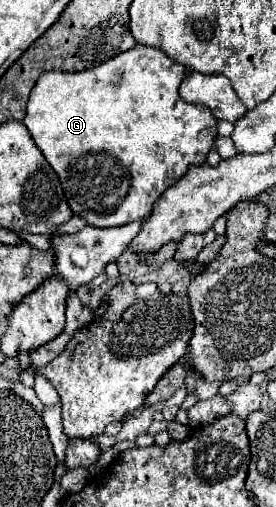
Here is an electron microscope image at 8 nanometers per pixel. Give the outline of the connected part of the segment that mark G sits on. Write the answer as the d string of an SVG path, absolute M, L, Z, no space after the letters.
M137 44L135 48L117 54L115 58L103 62L103 64L97 66L97 68L83 70L83 72L77 72L77 74L75 74L75 72L61 72L61 70L45 72L45 74L37 80L37 84L35 84L35 88L33 88L33 92L31 92L29 104L27 104L27 116L25 116L23 124L25 124L27 130L31 132L35 144L41 148L45 160L47 160L47 162L51 164L51 168L57 172L71 212L73 212L75 216L81 216L89 226L95 226L95 228L111 228L111 226L123 226L123 224L129 224L129 222L135 222L135 220L141 220L141 218L149 216L153 204L159 200L159 196L165 192L167 186L175 184L175 182L187 172L187 168L189 168L191 164L195 164L195 166L205 164L205 158L207 158L207 154L209 154L209 150L211 150L211 146L213 146L213 140L215 140L215 136L217 136L217 118L215 118L203 104L187 104L187 102L179 96L179 86L181 86L181 82L187 78L187 72L191 72L191 70L185 68L183 64L173 62L163 50Z

